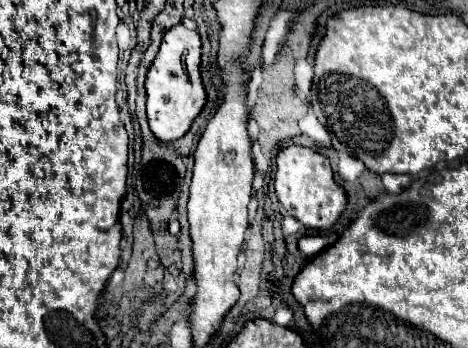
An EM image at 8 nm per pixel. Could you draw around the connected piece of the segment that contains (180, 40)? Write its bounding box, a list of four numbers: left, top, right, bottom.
[146,25,206,143]

